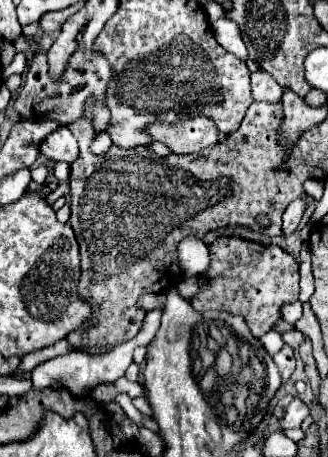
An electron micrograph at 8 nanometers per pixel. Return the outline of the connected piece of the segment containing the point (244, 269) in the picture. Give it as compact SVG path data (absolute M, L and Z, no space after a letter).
M218 236L208 248L210 266L200 276L202 284L192 306L200 312L224 306L230 314L244 316L256 338L274 330L274 324L282 320L282 306L296 302L300 294L294 256L276 244L258 244L240 236Z

